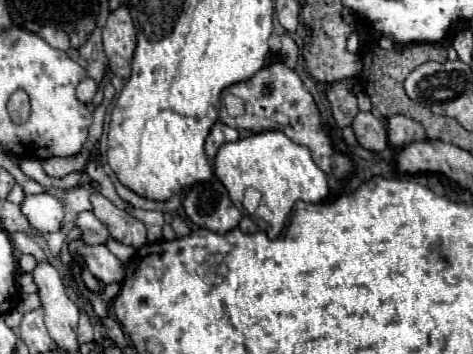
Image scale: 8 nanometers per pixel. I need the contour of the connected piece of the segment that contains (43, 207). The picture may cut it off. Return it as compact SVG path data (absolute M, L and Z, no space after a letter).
M48 194L26 196L26 200L22 202L22 212L28 218L28 222L40 232L60 230L62 218L64 218L62 204Z

